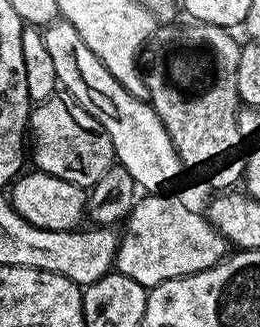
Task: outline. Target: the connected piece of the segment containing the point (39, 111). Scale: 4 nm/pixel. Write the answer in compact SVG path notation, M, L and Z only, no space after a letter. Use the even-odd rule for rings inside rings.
M56 92L32 109L29 119L30 137L35 137L35 162L42 173L69 180L90 188L111 166L116 165L115 149L101 124L72 98Z

